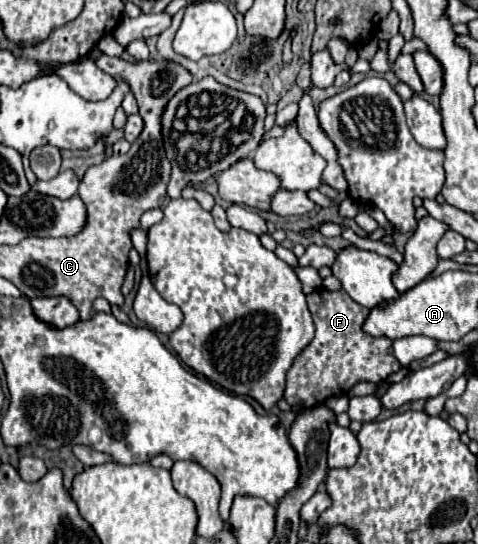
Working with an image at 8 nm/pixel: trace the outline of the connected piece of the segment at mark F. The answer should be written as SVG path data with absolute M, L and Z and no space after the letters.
M314 290L308 294L308 308L316 324L316 334L288 370L284 398L290 406L302 404L304 408L312 408L324 404L330 396L346 394L360 380L380 382L400 368L392 354L390 338L374 338L362 332L362 322L370 308L356 304L344 290Z

